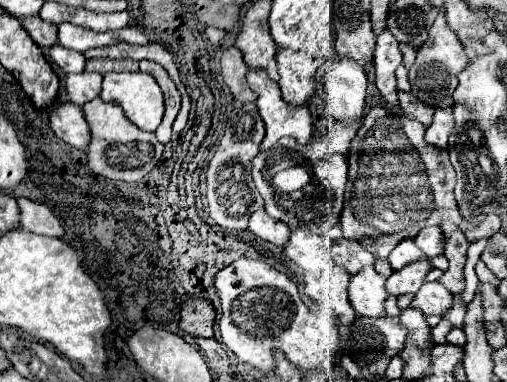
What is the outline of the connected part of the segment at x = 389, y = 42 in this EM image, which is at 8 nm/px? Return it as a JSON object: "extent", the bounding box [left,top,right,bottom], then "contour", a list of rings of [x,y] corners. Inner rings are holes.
{"extent":[373,28,401,106],"contour":[[[385,28],[377,36],[377,46],[373,54],[373,64],[375,64],[375,76],[377,76],[377,88],[381,96],[397,106],[397,86],[395,86],[395,70],[401,64],[401,52],[397,46],[395,36]]]}

